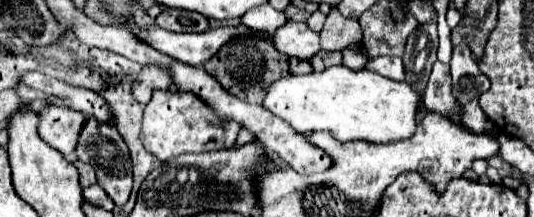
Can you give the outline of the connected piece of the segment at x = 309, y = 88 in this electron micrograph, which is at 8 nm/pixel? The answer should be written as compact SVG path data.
M331 66L323 72L305 76L291 74L277 80L269 86L263 104L301 134L327 130L339 142L365 140L373 144L389 144L407 140L415 134L421 94L407 82L397 82L371 70Z

